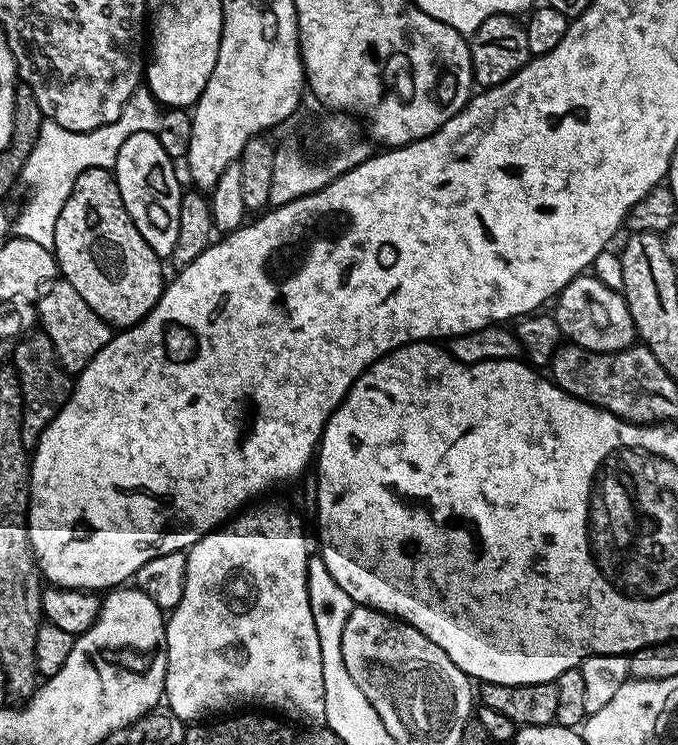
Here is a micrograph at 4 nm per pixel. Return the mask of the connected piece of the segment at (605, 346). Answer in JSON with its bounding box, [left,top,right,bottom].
[554,274,638,352]

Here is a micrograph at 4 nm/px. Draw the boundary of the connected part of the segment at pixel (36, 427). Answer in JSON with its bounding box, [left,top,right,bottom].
[10,334,74,450]

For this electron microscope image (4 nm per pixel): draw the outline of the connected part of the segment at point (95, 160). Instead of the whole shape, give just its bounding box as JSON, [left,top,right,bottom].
[14,86,161,249]

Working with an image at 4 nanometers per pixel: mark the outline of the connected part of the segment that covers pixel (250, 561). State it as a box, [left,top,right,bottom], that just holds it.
[163,504,326,722]

